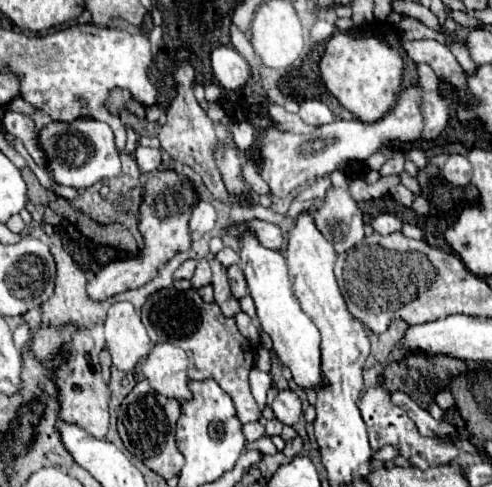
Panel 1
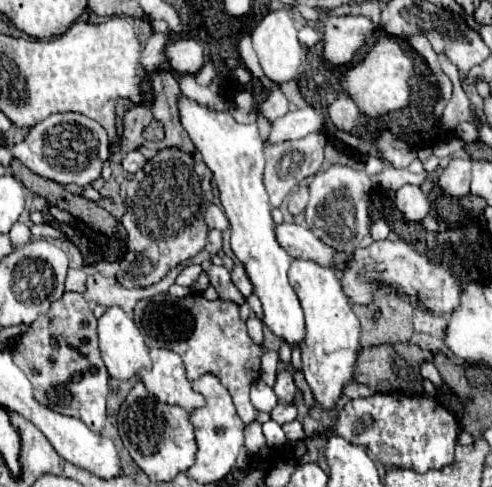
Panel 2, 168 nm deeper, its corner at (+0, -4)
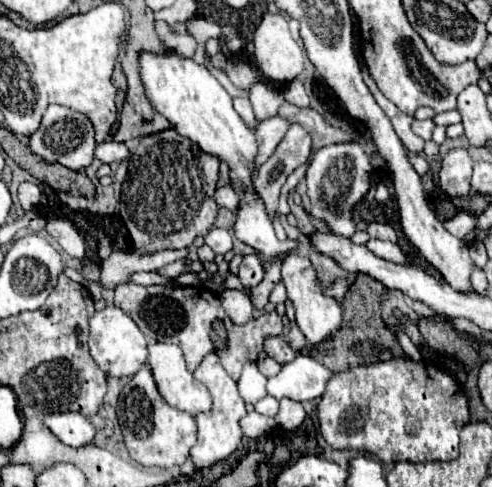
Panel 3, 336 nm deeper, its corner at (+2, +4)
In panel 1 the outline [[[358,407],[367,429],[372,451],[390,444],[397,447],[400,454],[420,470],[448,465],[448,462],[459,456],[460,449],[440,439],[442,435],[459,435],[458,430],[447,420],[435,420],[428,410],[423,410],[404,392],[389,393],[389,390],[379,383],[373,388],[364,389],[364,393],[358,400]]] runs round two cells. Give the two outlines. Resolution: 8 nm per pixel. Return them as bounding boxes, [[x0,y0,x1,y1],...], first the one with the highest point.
[[358,383,460,470],[390,392,459,437]]

